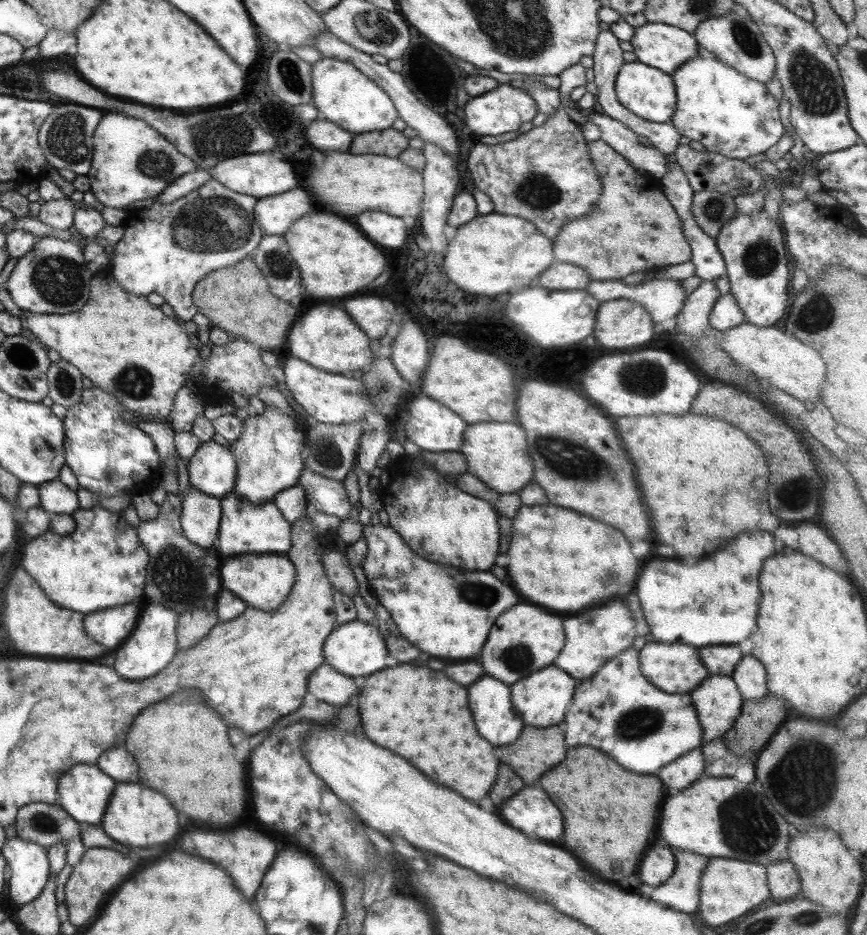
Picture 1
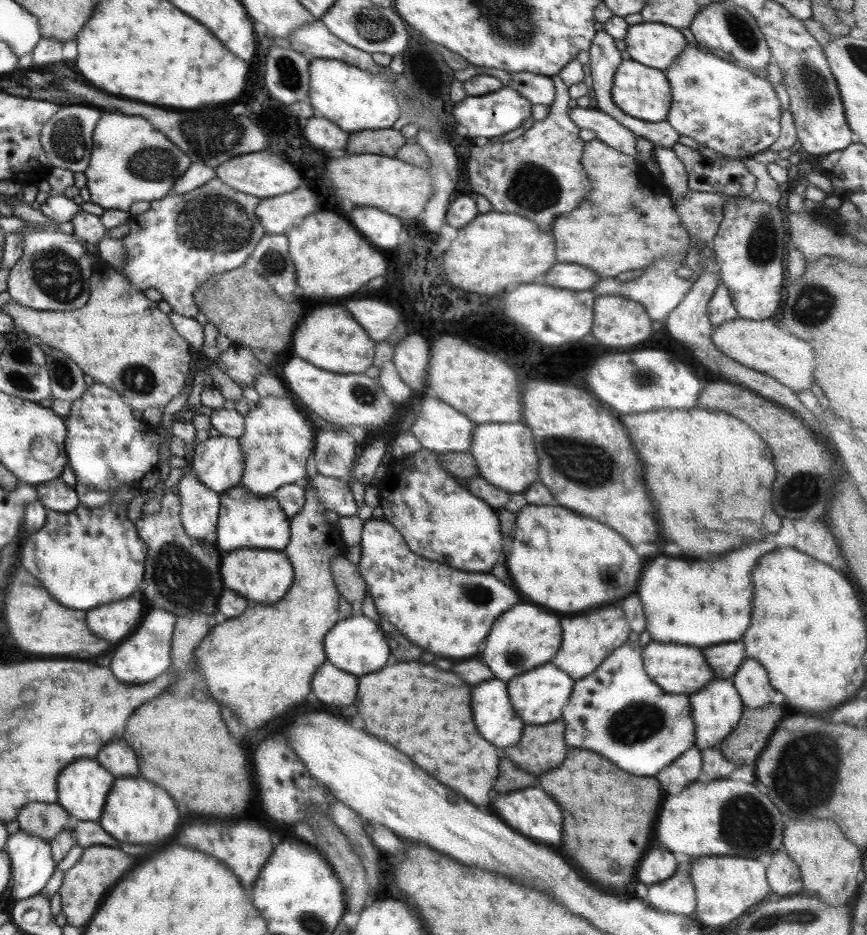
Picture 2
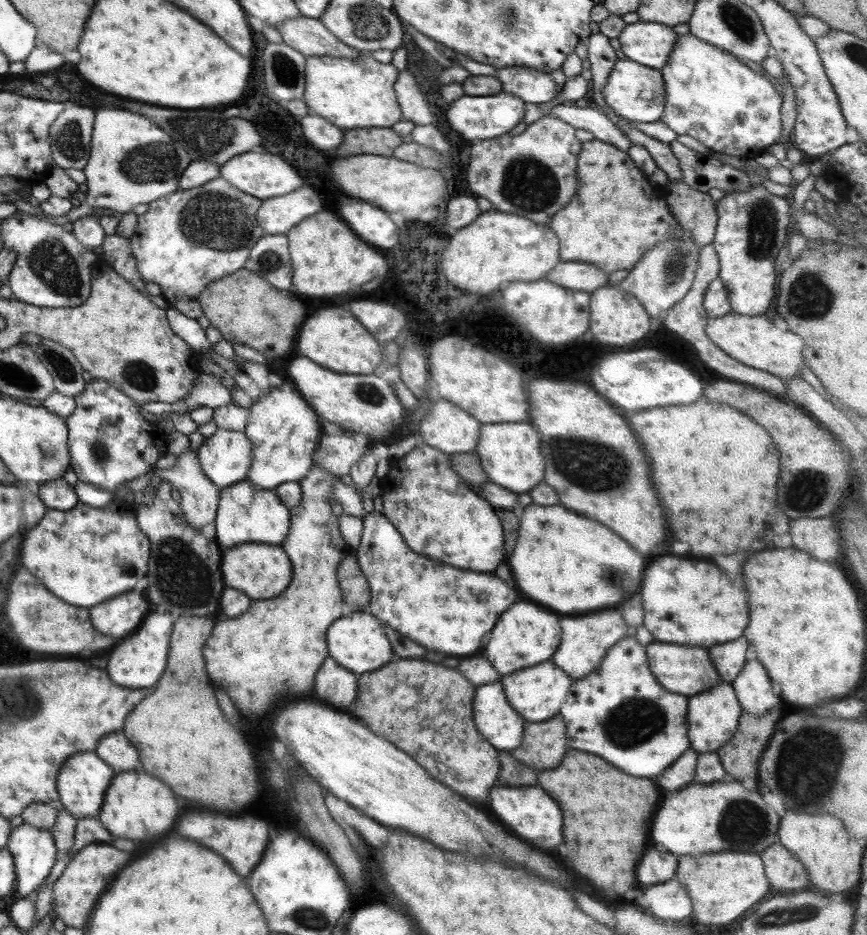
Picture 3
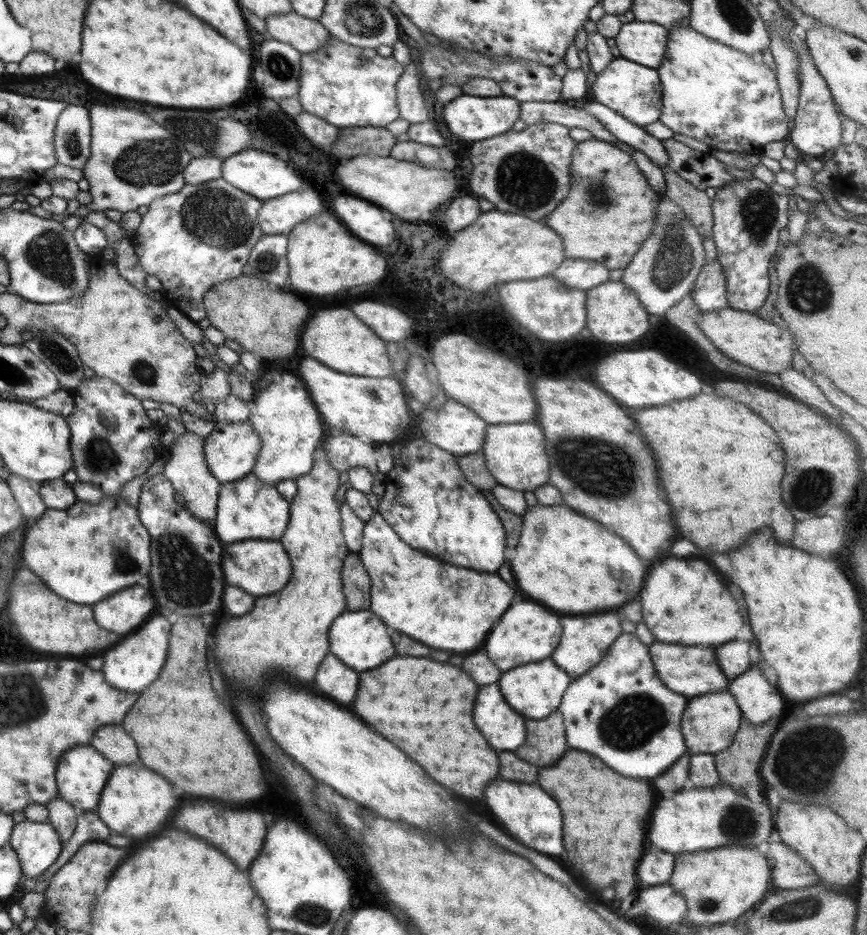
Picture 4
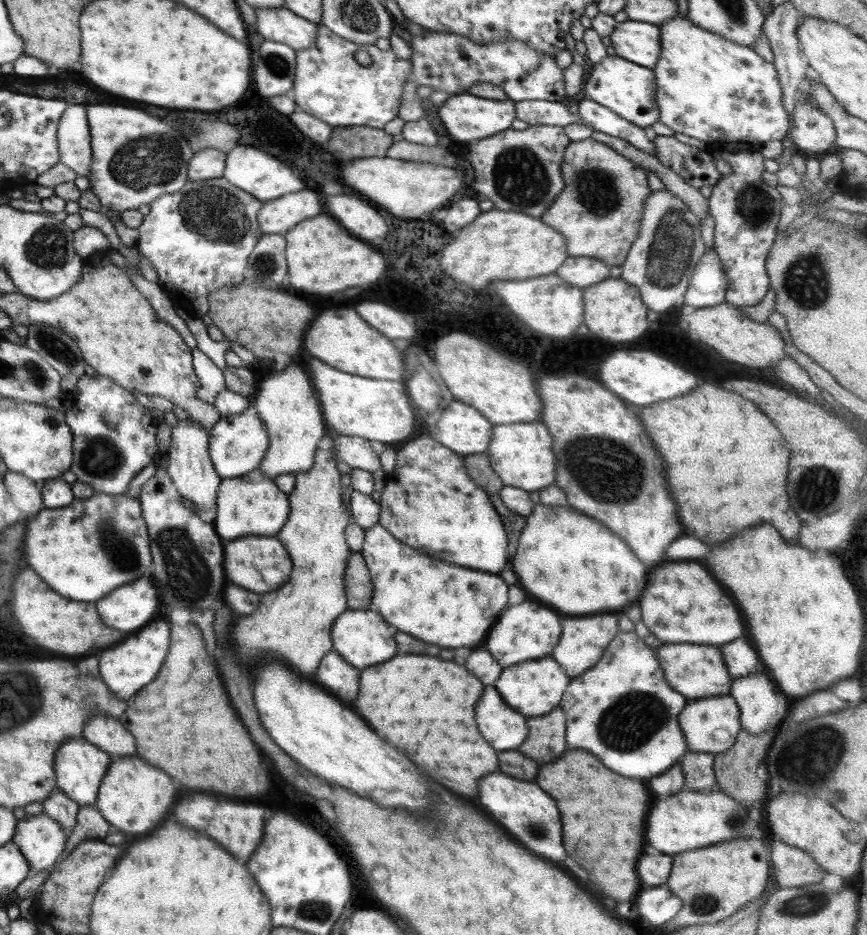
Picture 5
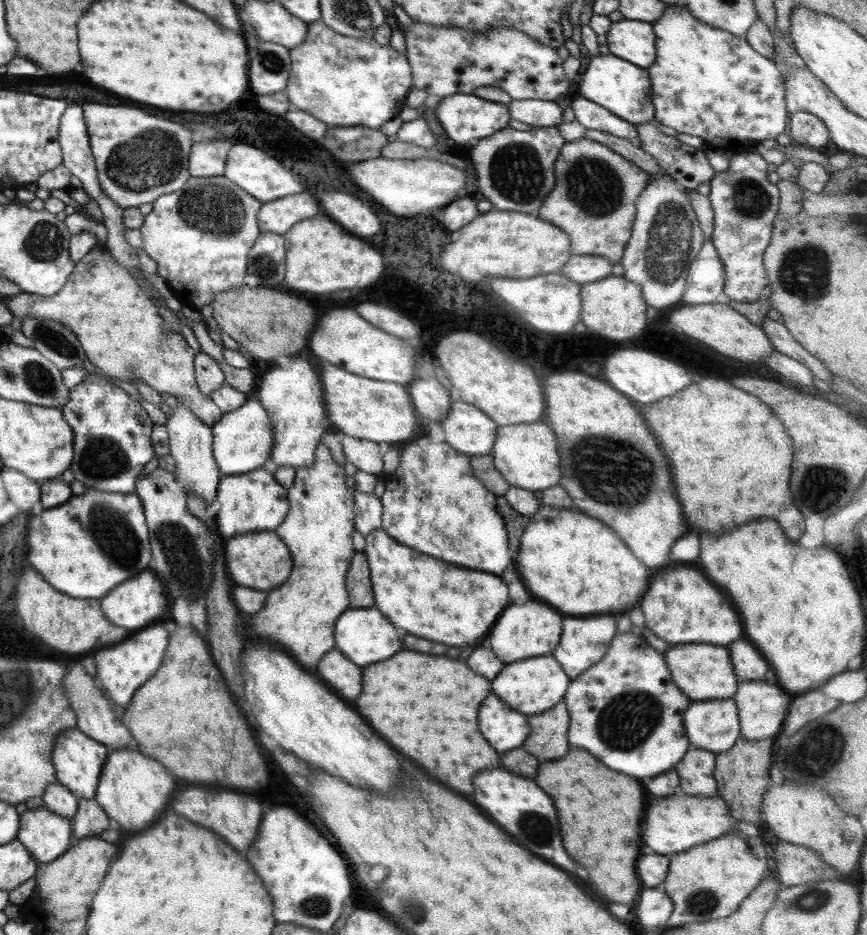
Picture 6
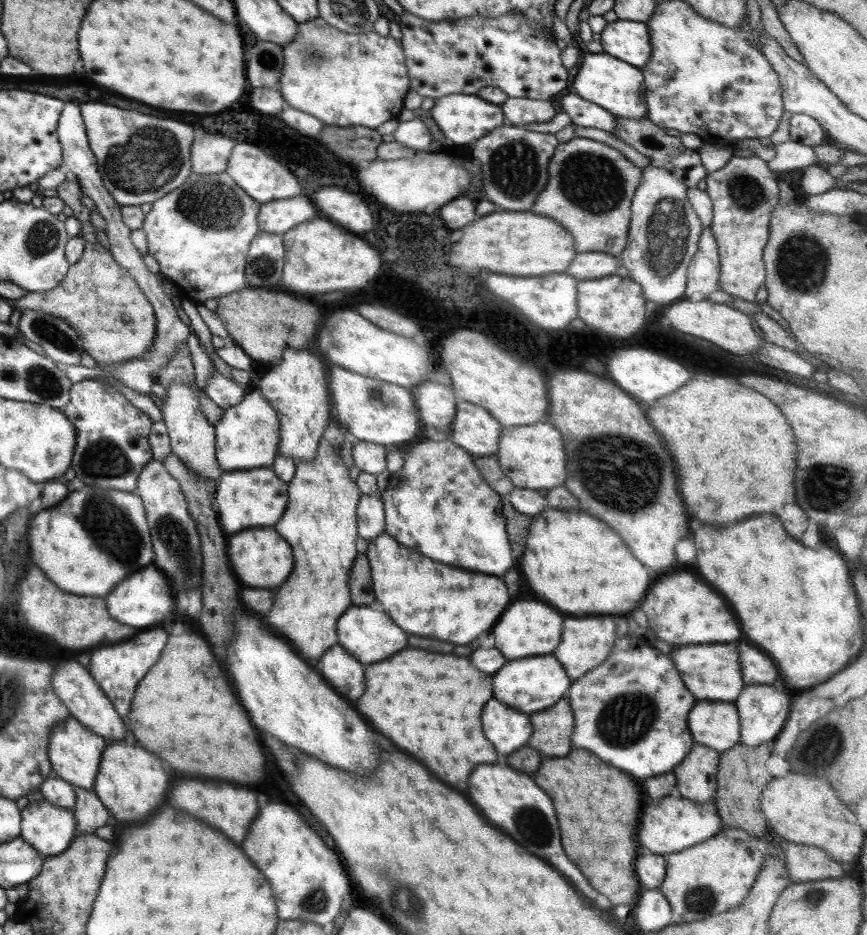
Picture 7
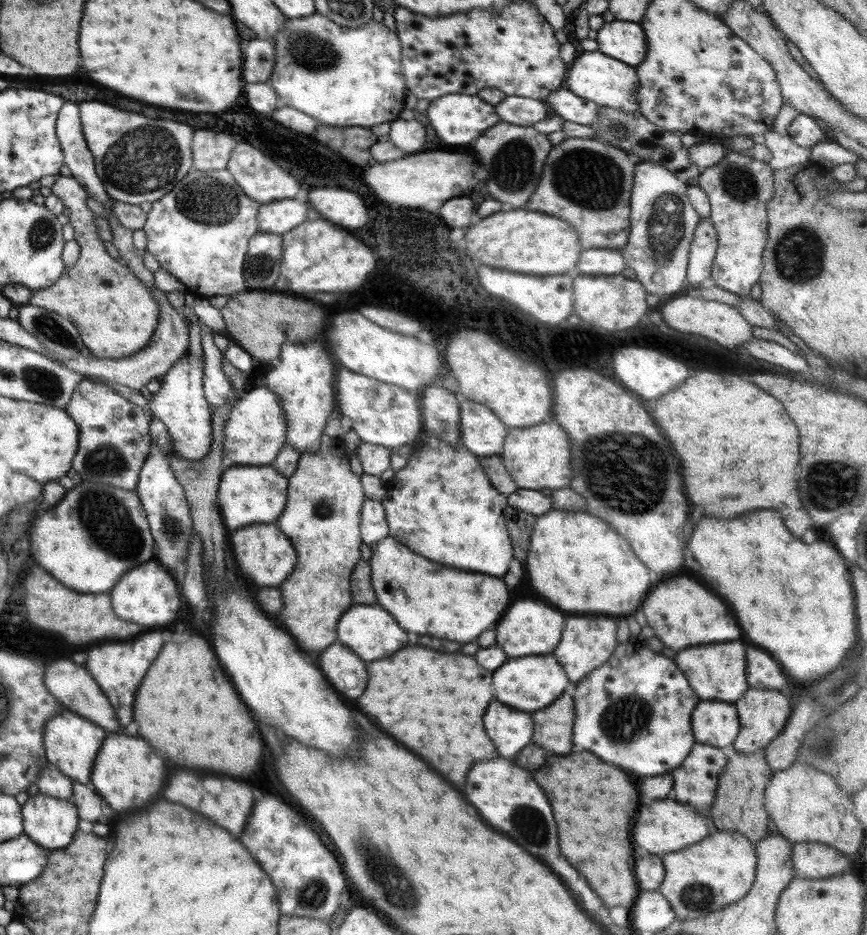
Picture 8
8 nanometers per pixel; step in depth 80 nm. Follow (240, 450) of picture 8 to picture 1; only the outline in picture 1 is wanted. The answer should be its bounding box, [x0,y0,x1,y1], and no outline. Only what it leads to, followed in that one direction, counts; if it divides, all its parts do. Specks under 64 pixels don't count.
[186,440,236,499]

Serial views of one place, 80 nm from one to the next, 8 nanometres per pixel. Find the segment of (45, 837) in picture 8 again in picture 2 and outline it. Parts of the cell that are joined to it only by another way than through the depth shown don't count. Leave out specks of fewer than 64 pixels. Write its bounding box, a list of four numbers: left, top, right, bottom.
[5,829,55,900]

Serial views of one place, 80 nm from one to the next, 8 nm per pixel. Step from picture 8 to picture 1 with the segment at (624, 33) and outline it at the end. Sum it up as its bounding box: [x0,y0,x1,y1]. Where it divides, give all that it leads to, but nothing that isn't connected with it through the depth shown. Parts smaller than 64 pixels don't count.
[629,22,699,75]

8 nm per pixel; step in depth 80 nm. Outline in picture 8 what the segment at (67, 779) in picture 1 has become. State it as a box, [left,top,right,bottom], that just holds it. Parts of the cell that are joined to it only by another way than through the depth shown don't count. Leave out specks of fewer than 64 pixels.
[42,707,106,784]

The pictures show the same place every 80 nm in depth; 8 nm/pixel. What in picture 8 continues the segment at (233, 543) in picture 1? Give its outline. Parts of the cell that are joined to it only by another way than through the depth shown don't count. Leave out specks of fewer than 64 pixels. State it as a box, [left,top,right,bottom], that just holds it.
[217,465,287,528]

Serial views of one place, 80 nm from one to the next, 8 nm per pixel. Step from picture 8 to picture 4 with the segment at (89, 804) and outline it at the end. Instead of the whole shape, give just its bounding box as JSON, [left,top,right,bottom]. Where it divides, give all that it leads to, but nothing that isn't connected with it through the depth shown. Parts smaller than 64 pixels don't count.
[20,811,111,891]

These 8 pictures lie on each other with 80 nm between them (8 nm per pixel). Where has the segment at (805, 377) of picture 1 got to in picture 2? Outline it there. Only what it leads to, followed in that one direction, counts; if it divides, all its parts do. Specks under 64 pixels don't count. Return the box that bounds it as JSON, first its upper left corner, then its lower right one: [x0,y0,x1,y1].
[710,316,815,394]

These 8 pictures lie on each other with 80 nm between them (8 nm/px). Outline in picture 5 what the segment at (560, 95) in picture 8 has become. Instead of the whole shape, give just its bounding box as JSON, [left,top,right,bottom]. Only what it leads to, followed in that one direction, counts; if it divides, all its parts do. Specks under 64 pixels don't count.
[577,98,654,155]

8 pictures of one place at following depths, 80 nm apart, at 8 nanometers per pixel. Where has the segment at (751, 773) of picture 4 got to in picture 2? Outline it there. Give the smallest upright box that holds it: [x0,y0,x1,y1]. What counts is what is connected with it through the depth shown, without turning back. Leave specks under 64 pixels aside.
[717,703,783,767]

